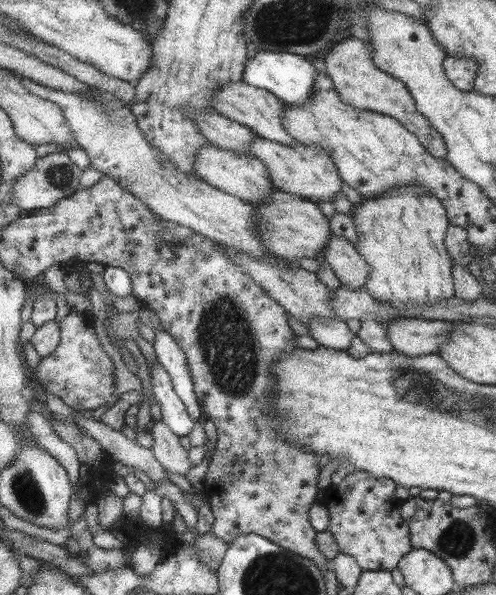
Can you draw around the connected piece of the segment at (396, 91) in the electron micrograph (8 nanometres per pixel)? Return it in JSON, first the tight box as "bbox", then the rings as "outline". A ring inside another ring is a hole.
{"bbox":[322,38,447,159],"outline":[[[343,38],[335,43],[322,56],[325,72],[332,79],[333,88],[339,94],[340,101],[348,103],[353,108],[361,110],[372,110],[379,114],[389,115],[397,119],[409,131],[411,131],[420,141],[420,145],[428,151],[433,158],[445,159],[447,156],[447,147],[444,145],[444,139],[433,130],[431,123],[419,111],[416,110],[415,102],[412,99],[411,92],[400,81],[393,78],[392,75],[385,74],[373,66],[370,58],[370,48],[366,41],[363,42],[354,38]]]}

